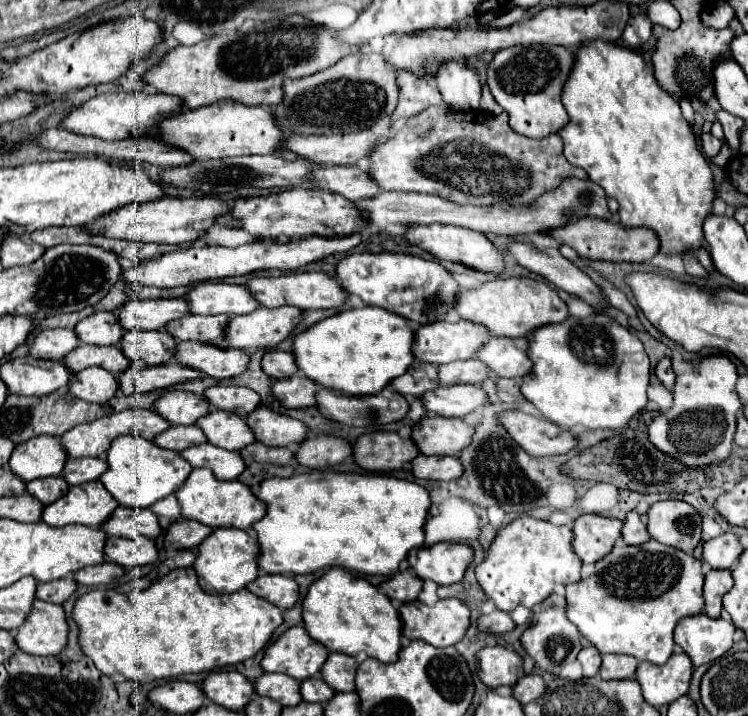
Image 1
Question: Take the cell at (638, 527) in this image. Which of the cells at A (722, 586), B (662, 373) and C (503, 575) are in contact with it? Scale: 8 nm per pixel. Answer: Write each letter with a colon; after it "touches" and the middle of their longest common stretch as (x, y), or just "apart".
A: apart
B: apart
C: apart

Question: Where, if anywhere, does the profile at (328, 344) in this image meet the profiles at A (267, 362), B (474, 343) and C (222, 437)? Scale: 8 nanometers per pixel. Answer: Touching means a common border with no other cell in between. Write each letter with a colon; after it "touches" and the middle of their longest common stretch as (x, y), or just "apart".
A: touches (294, 361)
B: touches (412, 344)
C: apart

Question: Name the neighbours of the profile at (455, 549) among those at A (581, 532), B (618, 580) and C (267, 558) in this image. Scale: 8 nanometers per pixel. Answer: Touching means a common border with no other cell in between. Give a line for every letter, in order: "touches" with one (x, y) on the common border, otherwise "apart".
A: apart
B: apart
C: touches (413, 548)

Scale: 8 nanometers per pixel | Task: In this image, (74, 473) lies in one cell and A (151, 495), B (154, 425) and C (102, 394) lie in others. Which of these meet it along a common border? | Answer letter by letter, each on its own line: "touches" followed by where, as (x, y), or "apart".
A: touches (105, 470)
B: touches (86, 456)
C: apart

